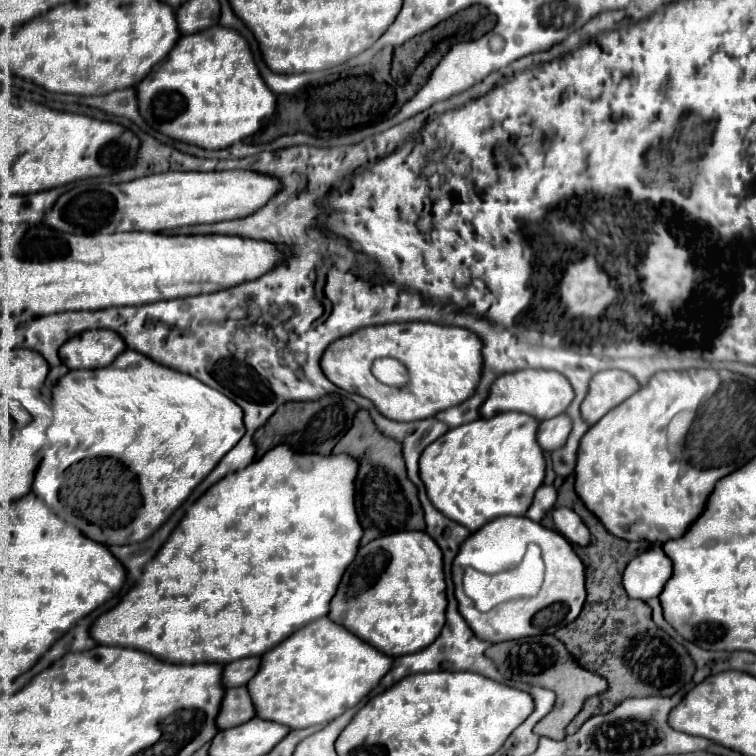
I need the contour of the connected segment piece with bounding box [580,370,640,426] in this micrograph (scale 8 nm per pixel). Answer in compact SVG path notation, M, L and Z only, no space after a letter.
M622 370L598 372L590 380L588 394L580 406L582 418L590 426L596 424L604 414L608 414L612 408L622 404L638 388L640 388L638 382L628 372L622 372Z

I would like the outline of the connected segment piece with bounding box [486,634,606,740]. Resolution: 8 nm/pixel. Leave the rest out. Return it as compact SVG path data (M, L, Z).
M552 634L492 644L486 650L486 656L496 664L498 672L506 680L512 680L512 682L520 680L520 682L526 682L530 686L540 686L540 688L552 690L556 694L554 708L540 720L540 724L534 726L534 732L538 736L546 736L552 740L562 740L566 736L564 728L582 710L582 704L588 696L594 696L594 694L600 694L606 690L606 680L600 674L594 674L594 672L580 668L576 664L576 660L568 654L566 646Z

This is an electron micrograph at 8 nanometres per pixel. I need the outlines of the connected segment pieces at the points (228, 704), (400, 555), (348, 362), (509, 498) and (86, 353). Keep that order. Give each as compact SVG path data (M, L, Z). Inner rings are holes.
M246 686L228 688L228 692L224 694L220 712L216 716L218 730L240 726L240 724L244 724L244 722L248 722L252 718L254 718L254 704L252 704L252 700L248 696Z
M426 532L386 534L358 550L330 600L328 618L378 652L398 658L418 652L438 638L446 620L444 592L442 556L436 542Z
M432 322L366 326L364 330L332 342L320 358L320 368L338 388L372 400L380 414L400 422L424 420L472 396L480 380L480 340L470 332L464 332L464 328ZM382 356L392 356L406 364L410 372L410 386L384 386L372 376L372 362Z
M506 412L462 424L434 440L420 456L420 478L432 506L470 532L498 516L522 516L546 470L542 448L536 444L536 424L532 416Z
M84 330L60 348L60 360L70 368L104 368L126 350L124 340L116 332Z

